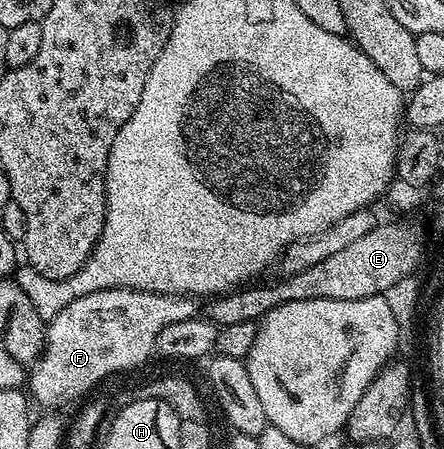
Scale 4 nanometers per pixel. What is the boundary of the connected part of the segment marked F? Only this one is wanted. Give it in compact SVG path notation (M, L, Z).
M105 289L84 295L48 322L42 357L28 373L29 396L42 405L70 401L109 373L134 369L153 358L156 339L168 323L180 323L180 319L192 319L199 313L199 302L189 295L173 297L139 289Z

